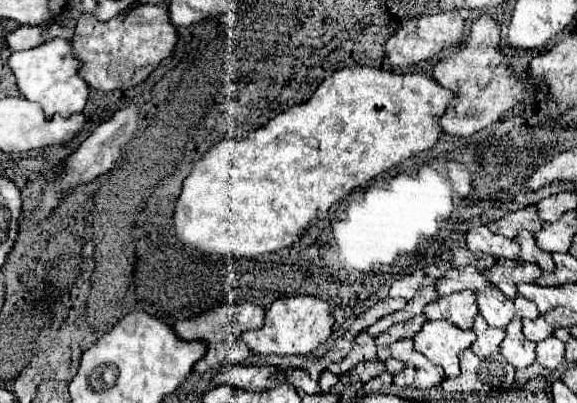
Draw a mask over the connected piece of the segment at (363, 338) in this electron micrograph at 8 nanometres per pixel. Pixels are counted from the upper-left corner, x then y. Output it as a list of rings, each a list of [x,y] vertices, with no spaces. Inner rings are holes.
[[[361,331],[355,339],[355,347],[351,349],[351,353],[341,361],[341,363],[333,363],[329,365],[329,371],[333,373],[347,373],[349,369],[353,369],[357,363],[361,361],[369,361],[369,359],[375,359],[377,357],[377,345],[375,345],[375,337],[369,335],[367,331]]]

